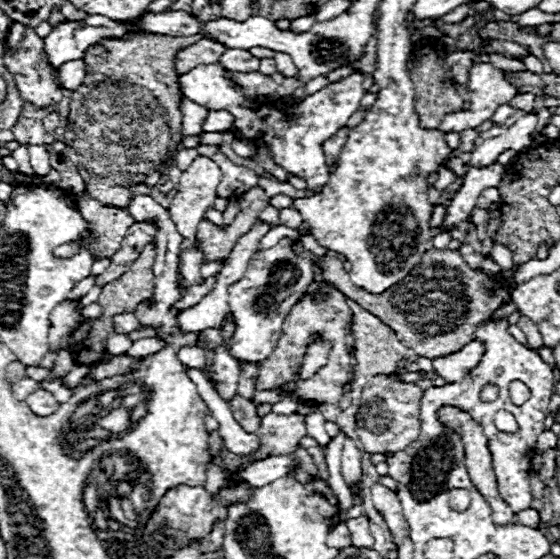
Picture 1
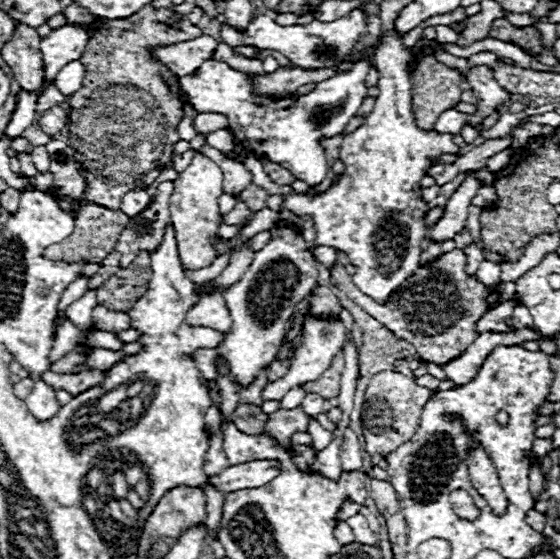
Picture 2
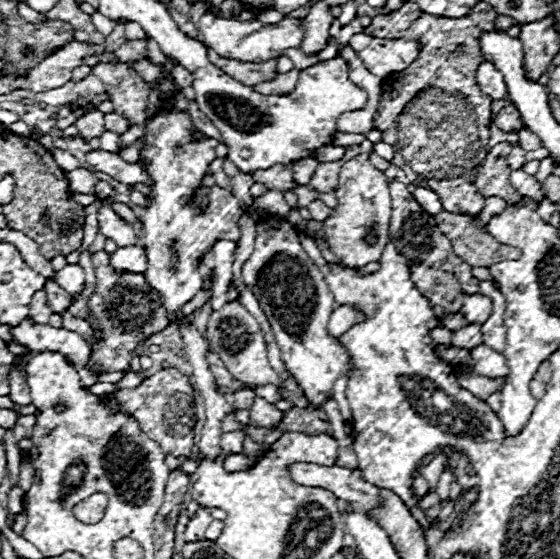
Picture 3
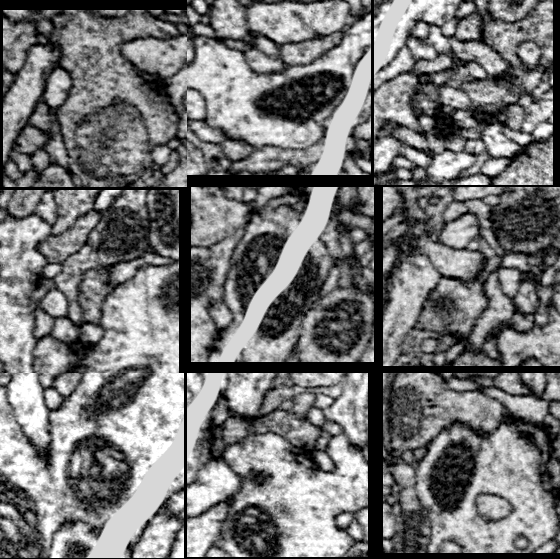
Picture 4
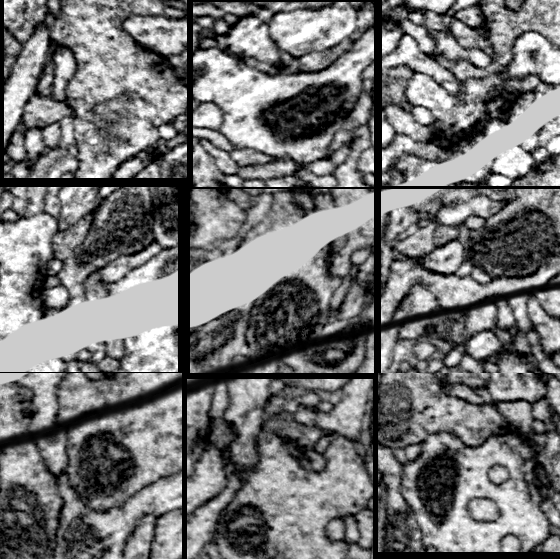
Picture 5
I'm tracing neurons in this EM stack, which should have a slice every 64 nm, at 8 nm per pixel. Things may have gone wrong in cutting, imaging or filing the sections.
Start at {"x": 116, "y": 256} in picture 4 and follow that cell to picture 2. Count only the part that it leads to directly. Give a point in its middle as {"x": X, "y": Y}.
{"x": 145, "y": 233}

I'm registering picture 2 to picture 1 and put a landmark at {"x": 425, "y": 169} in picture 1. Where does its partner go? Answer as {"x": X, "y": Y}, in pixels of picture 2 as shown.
{"x": 425, "y": 169}

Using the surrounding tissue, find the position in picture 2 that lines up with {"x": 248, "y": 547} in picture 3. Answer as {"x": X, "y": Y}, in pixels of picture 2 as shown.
{"x": 311, "y": 547}

